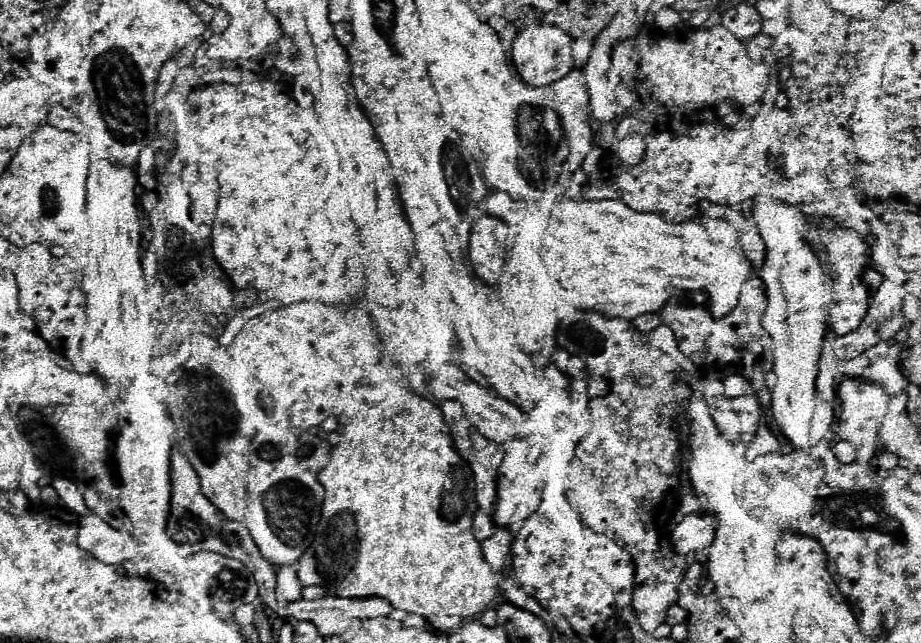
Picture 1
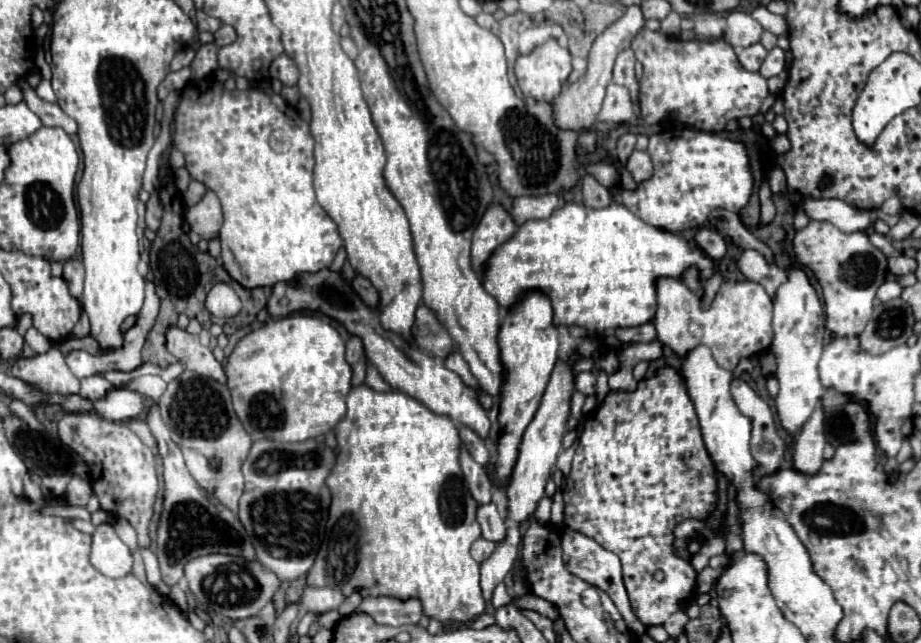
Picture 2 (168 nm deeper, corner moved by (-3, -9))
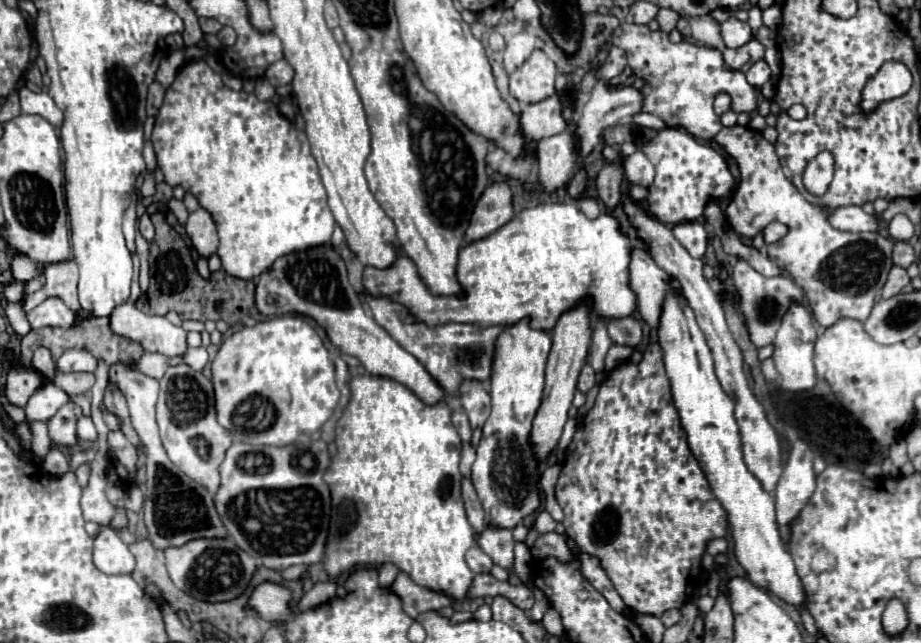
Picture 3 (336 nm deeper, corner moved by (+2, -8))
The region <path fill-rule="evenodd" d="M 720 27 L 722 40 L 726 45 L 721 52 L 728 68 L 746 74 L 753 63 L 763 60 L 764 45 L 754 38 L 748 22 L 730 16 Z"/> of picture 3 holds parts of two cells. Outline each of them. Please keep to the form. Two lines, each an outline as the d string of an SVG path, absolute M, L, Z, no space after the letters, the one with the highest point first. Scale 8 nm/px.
M730 16L721 27L721 36L726 48L742 47L753 39L753 33L748 22L740 21L736 17Z
M753 37L751 41L748 41L742 47L724 48L721 52L728 68L733 68L733 70L742 71L742 73L746 74L746 71L750 69L753 63L763 60L765 48L760 41Z

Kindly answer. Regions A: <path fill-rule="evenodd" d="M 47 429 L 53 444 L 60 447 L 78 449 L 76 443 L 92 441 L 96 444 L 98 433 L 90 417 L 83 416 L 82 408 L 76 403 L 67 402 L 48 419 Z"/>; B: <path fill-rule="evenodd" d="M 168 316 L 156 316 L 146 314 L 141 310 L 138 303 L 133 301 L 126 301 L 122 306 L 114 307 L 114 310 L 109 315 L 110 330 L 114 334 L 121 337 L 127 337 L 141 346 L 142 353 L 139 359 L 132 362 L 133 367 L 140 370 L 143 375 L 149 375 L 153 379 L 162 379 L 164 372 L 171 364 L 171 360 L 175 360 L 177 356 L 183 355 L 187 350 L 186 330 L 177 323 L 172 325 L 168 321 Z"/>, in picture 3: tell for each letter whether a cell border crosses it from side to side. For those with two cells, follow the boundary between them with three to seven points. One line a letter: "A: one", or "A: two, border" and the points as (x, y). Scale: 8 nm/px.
A: two, border (83, 416), (76, 422), (76, 435), (80, 442)
B: two, border (142, 353), (145, 351), (161, 353), (170, 360)

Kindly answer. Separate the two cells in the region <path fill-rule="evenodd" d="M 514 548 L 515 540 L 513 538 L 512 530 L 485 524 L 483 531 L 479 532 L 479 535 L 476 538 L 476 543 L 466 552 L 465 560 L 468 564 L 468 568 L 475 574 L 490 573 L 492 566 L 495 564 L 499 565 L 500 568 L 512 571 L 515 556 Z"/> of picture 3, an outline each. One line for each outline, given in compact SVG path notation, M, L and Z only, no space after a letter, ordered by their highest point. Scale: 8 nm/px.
M485 524L476 538L476 544L500 568L513 570L515 540L512 530Z
M476 543L466 552L465 560L468 568L475 574L490 573L492 566L495 565L489 555L486 555Z

